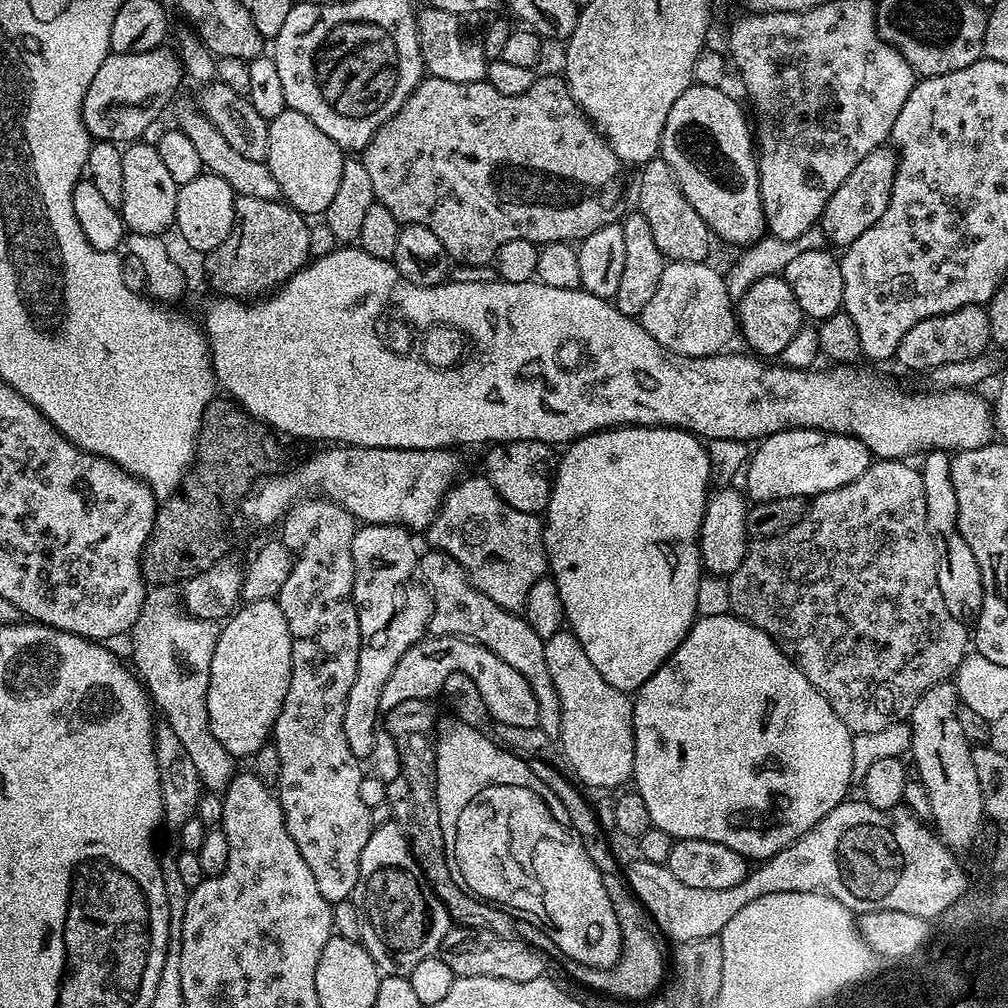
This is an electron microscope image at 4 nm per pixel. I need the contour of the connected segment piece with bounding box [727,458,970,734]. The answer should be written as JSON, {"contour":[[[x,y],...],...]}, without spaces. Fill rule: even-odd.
{"contour":[[[873,459],[868,469],[858,478],[854,478],[854,482],[838,486],[838,490],[826,490],[811,497],[810,503],[804,509],[804,517],[777,536],[757,539],[742,558],[742,566],[738,566],[738,570],[734,570],[727,581],[731,615],[767,632],[780,645],[781,650],[800,667],[802,674],[810,678],[812,685],[828,699],[834,714],[842,718],[848,731],[853,734],[884,730],[891,724],[907,721],[918,698],[922,698],[922,694],[926,694],[930,686],[943,684],[949,678],[955,677],[958,666],[970,651],[969,629],[962,621],[954,619],[950,610],[946,610],[946,602],[942,602],[942,590],[938,590],[938,544],[928,528],[926,490],[922,486],[919,467],[911,468],[908,464],[911,463],[904,460]]]}

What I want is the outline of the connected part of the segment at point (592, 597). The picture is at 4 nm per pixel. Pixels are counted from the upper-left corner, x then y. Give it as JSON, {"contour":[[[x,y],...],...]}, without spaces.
{"contour":[[[608,428],[604,432],[595,432],[581,440],[572,441],[563,452],[556,465],[552,493],[542,520],[550,576],[558,586],[558,594],[562,594],[567,627],[576,635],[578,642],[582,642],[582,650],[586,650],[590,662],[598,666],[598,674],[602,674],[602,678],[606,678],[610,686],[632,694],[672,657],[674,650],[678,650],[678,646],[698,619],[696,603],[702,577],[700,527],[710,495],[708,480],[712,476],[712,463],[708,460],[707,447],[691,432],[684,432],[681,428]]]}

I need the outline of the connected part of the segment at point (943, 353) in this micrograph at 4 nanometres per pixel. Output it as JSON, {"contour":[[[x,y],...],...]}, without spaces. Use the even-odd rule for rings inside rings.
{"contour":[[[971,304],[953,312],[938,314],[934,318],[926,318],[918,322],[918,326],[910,326],[910,330],[906,330],[906,334],[900,340],[895,359],[900,360],[902,367],[913,368],[914,371],[924,374],[931,368],[962,362],[964,359],[987,353],[991,344],[992,335],[987,311],[981,305]]]}

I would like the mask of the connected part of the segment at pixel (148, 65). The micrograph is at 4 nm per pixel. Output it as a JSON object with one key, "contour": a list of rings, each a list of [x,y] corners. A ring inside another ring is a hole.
{"contour":[[[161,46],[130,54],[109,51],[82,102],[84,128],[93,141],[109,140],[111,144],[127,146],[159,118],[160,111],[171,102],[179,88],[180,79],[186,76],[179,55],[166,49]]]}

